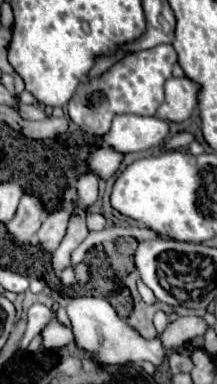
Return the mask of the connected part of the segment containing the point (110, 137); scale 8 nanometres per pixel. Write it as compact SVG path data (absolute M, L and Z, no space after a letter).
M116 115L110 131L102 135L104 145L118 153L136 153L156 147L168 135L168 123L156 117L140 115Z

